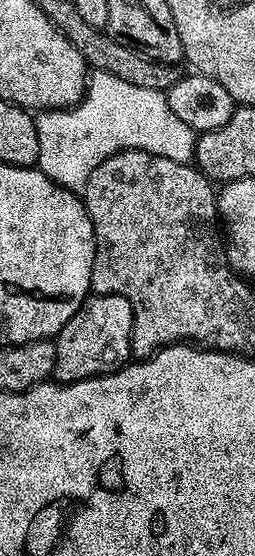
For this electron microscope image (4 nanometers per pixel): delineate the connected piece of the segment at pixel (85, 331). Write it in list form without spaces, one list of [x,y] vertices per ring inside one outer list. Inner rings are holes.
[[[89,295],[84,305],[62,326],[55,336],[55,379],[62,384],[73,384],[86,378],[117,372],[129,363],[132,356],[132,311],[130,302],[121,296]]]

